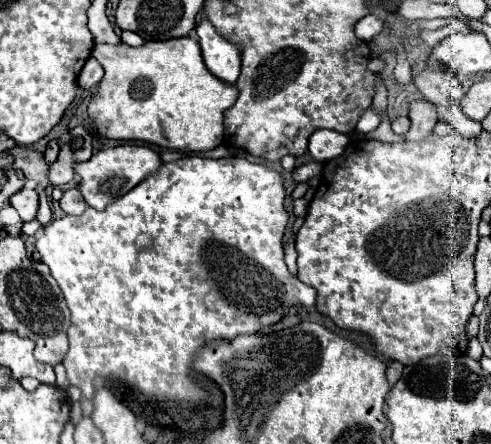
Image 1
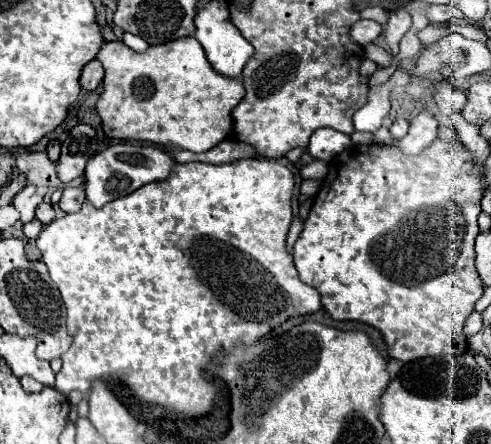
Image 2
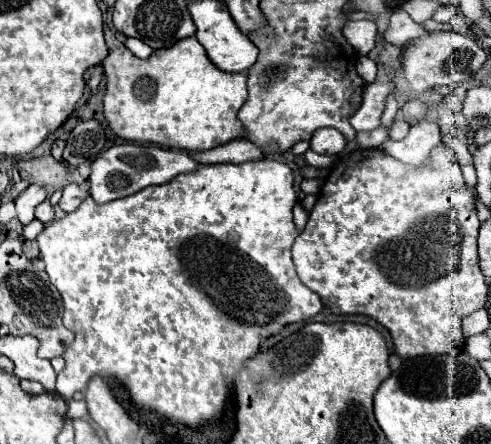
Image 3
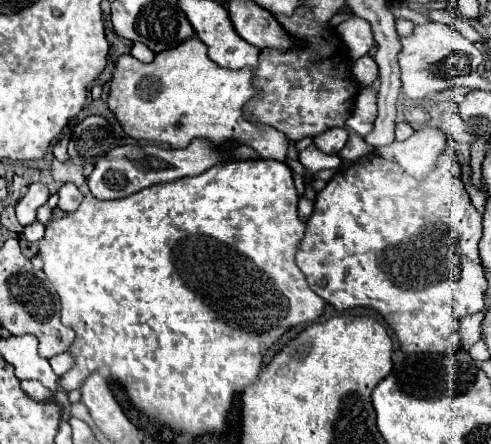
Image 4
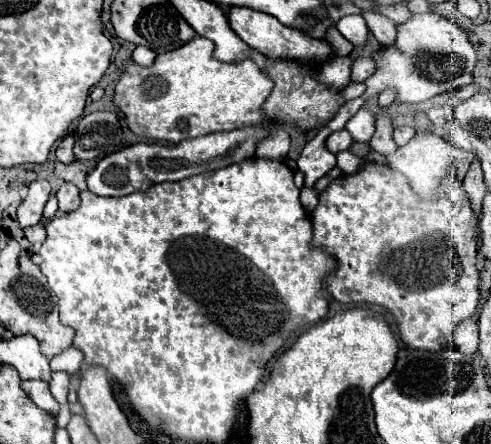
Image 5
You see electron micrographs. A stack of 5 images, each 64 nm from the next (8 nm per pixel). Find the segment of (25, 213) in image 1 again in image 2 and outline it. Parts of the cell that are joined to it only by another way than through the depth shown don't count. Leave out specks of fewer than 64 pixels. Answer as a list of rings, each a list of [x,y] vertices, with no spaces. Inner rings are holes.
[[[26,186],[26,188],[20,190],[20,192],[14,196],[14,200],[12,200],[12,204],[14,204],[14,208],[20,212],[20,220],[22,220],[24,224],[34,218],[34,210],[36,210],[36,206],[38,206],[40,202],[42,202],[42,196],[40,196],[40,192],[38,192],[36,186]]]

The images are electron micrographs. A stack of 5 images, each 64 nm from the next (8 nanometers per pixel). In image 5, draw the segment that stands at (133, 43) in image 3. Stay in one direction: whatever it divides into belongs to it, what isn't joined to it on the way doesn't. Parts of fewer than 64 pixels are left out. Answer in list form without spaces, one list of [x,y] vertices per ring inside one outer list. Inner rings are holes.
[[[136,46],[136,50],[132,52],[132,60],[140,66],[150,66],[154,62],[154,58],[156,58],[156,52],[152,52],[146,46]]]

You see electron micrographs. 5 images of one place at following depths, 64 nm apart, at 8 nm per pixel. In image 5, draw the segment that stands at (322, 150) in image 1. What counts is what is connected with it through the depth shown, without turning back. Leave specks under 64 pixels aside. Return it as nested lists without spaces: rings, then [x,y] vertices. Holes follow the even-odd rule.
[[[336,130],[326,138],[326,150],[330,150],[332,154],[338,154],[342,150],[346,150],[352,144],[352,136],[348,130]]]

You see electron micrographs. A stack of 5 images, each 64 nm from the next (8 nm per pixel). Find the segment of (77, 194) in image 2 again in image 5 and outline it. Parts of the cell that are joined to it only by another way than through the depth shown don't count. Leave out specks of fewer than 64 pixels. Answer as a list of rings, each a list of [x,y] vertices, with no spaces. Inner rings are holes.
[[[70,182],[60,186],[56,198],[58,198],[58,208],[62,212],[72,212],[72,210],[76,210],[80,206],[80,190]]]

